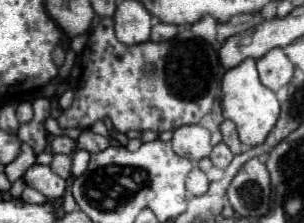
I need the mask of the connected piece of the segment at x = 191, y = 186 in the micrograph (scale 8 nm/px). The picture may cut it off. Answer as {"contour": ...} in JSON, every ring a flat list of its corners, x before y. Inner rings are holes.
{"contour":[[195,166,187,176,187,192,189,192,189,196,201,196,201,194,207,192,207,188,209,188,207,176]]}

